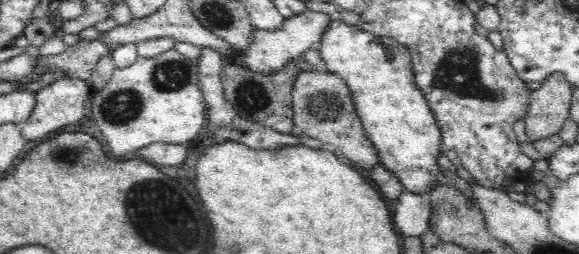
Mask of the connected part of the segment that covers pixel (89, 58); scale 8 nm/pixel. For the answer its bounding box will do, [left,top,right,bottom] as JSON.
[35,40,111,81]

